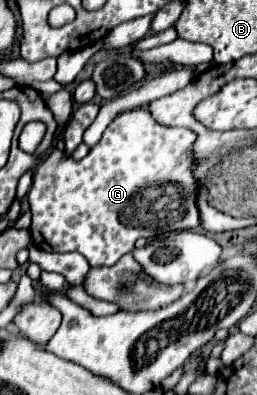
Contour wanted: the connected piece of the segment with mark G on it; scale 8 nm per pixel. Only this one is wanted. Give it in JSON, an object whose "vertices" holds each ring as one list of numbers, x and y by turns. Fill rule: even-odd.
{"vertices":[[134,108,128,112,118,114,118,118,106,128,104,136,100,138,100,142,88,152,86,158,82,160,74,160,74,158,64,158,64,154,60,150,52,150,44,162,40,162,34,170,32,176,32,188,28,192,28,204,30,204,30,212,32,212,32,226,30,226,30,234,32,240,38,248,44,250,44,242,52,252,80,252,82,256,86,256,86,260,90,262,90,266,112,266,120,260,120,256,124,256,126,252,134,250,134,242,138,238,156,238,162,232,174,232,174,230,196,230,200,228,200,210,198,210,198,178,194,176,194,142,196,142,196,132,192,132,190,128,168,128,164,124,156,124,156,120,152,120,152,114,146,108]]}

